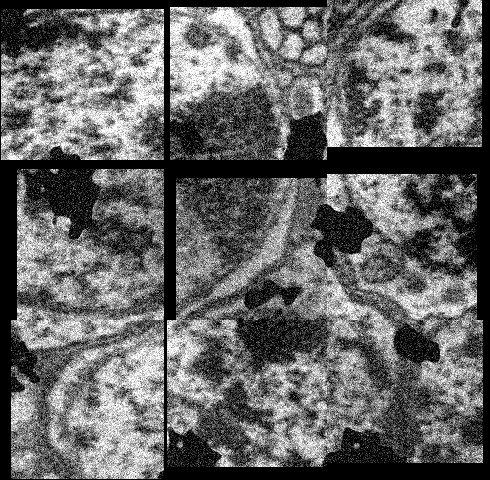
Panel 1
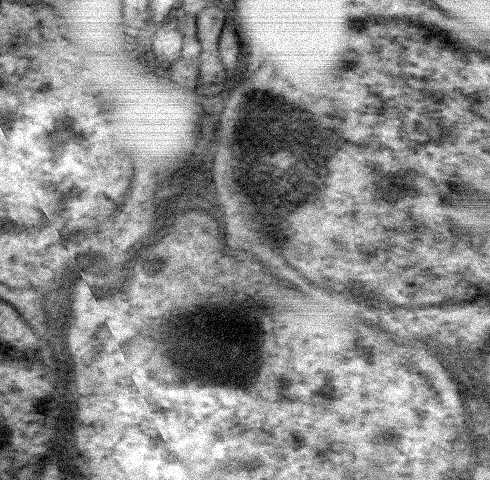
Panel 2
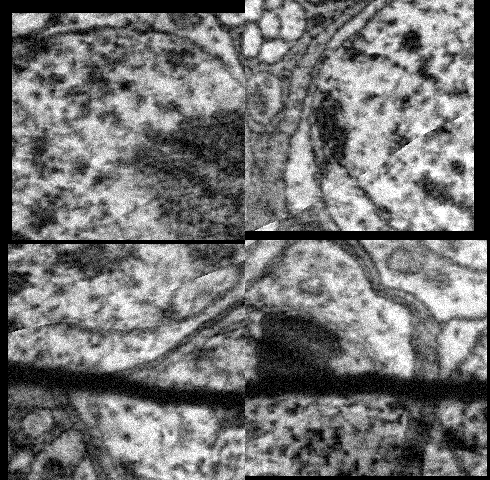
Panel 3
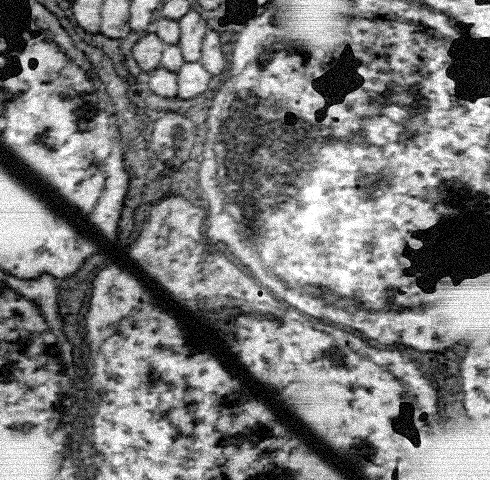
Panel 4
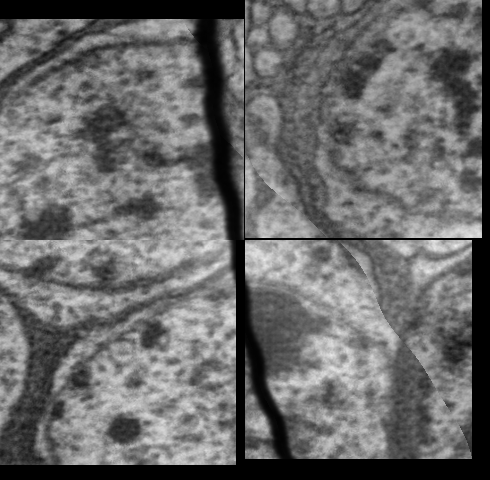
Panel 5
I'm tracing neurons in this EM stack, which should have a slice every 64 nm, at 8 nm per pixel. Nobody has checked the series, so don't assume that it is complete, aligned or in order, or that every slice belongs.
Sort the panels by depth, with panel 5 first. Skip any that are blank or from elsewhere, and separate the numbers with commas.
5, 4, 2, 1, 3

